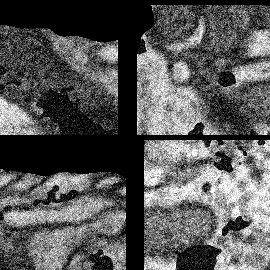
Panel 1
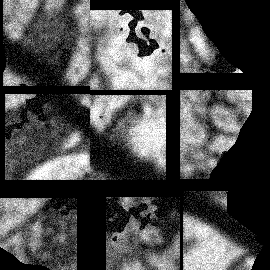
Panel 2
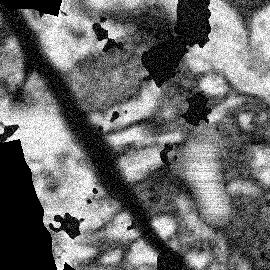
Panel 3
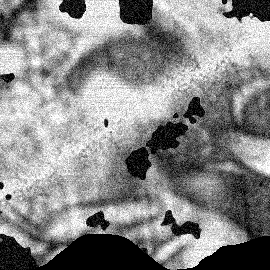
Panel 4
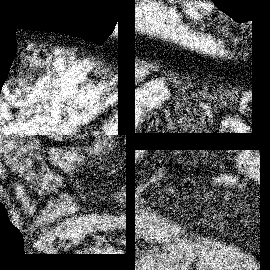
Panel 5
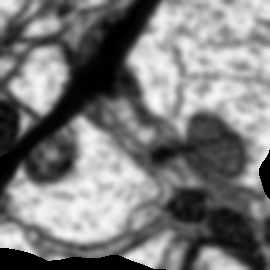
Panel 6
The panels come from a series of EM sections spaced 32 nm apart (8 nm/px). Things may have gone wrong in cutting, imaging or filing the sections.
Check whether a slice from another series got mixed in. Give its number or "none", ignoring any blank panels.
6

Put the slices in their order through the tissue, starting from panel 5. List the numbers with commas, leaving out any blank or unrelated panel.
5, 2, 4, 1, 3

